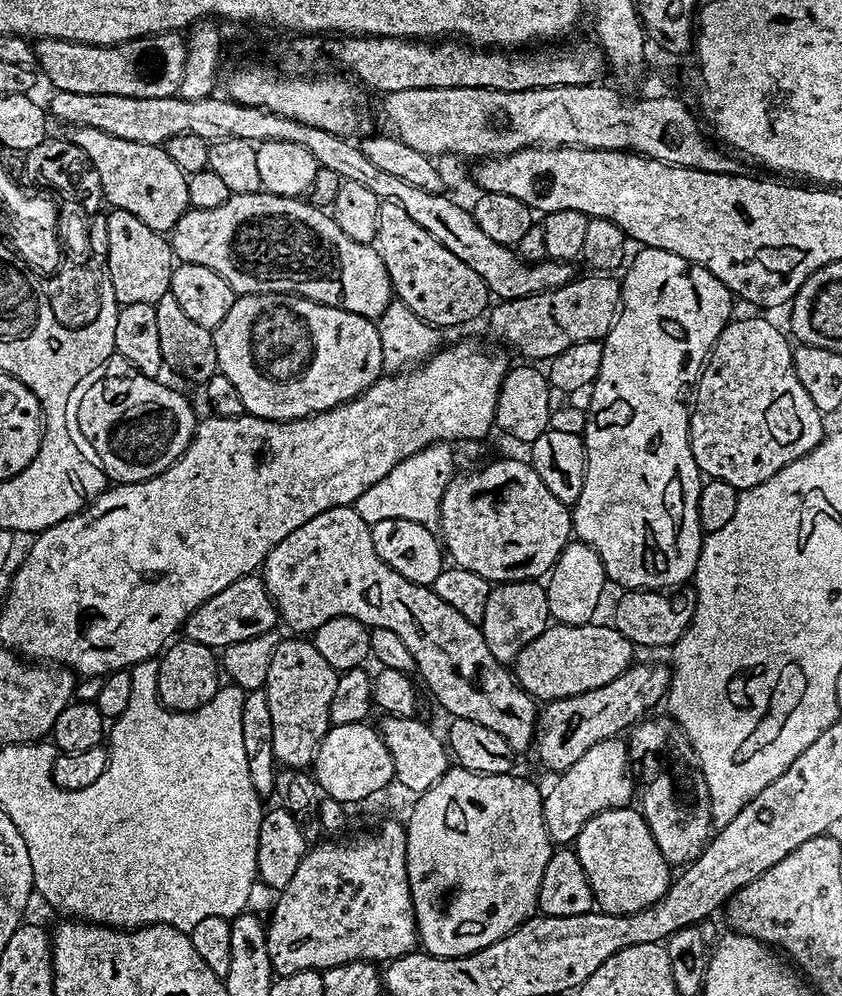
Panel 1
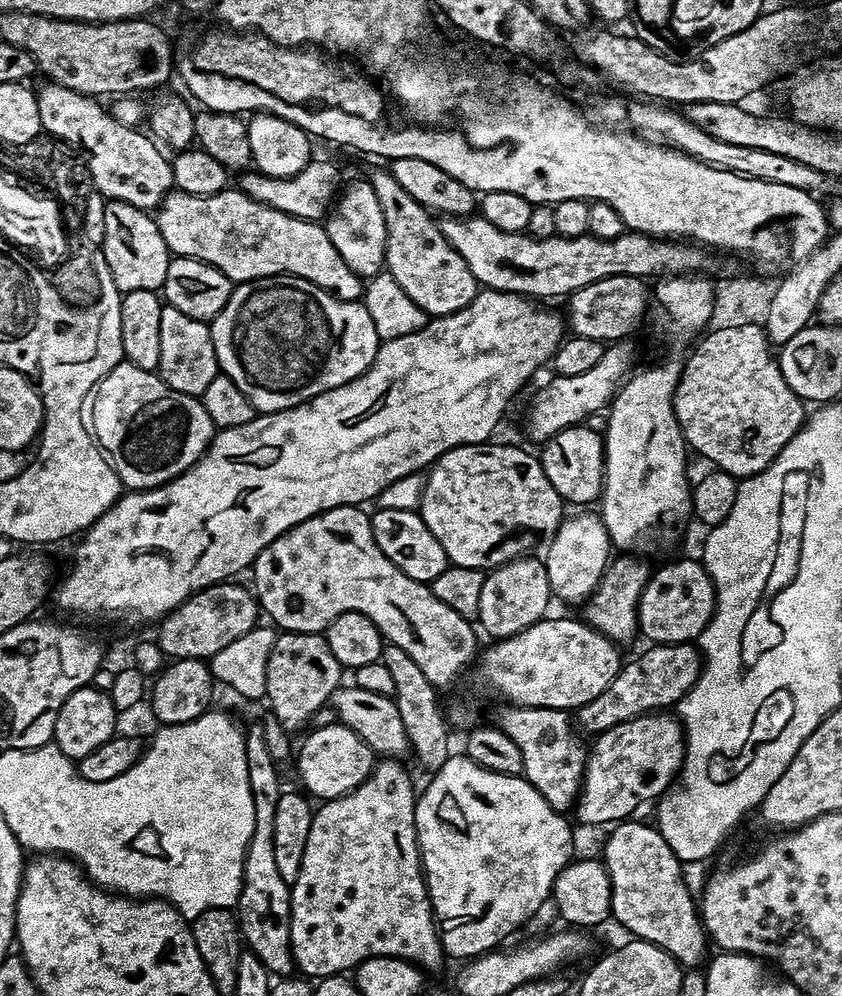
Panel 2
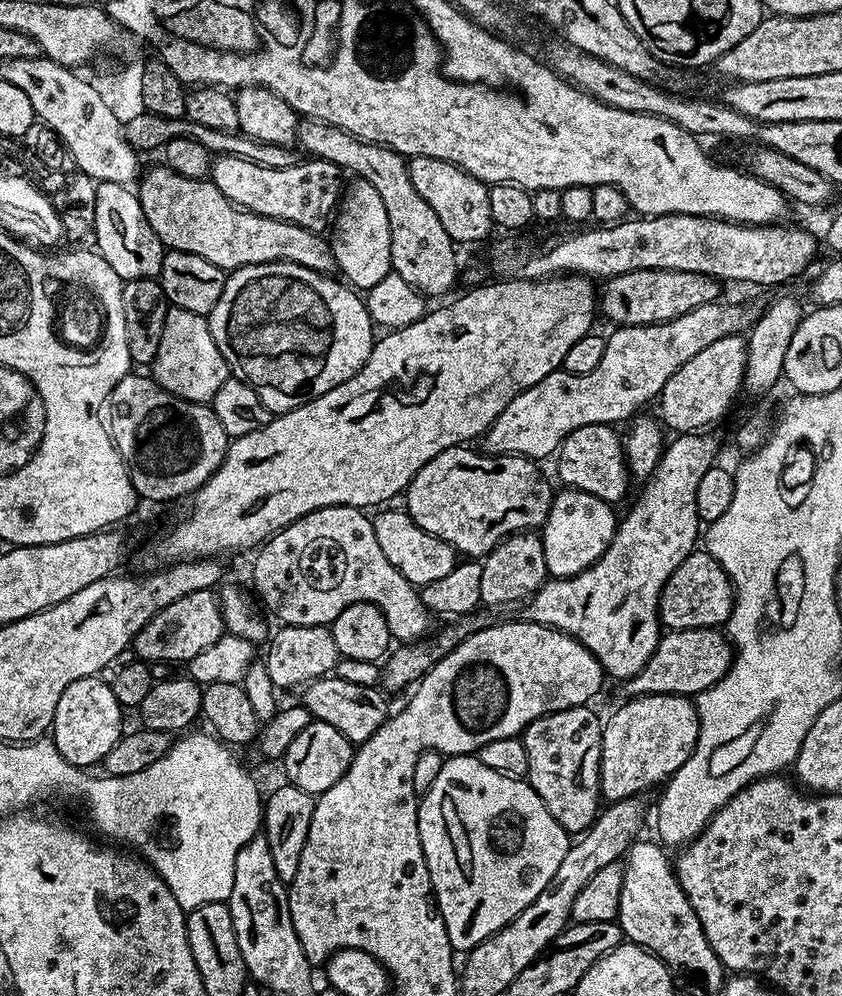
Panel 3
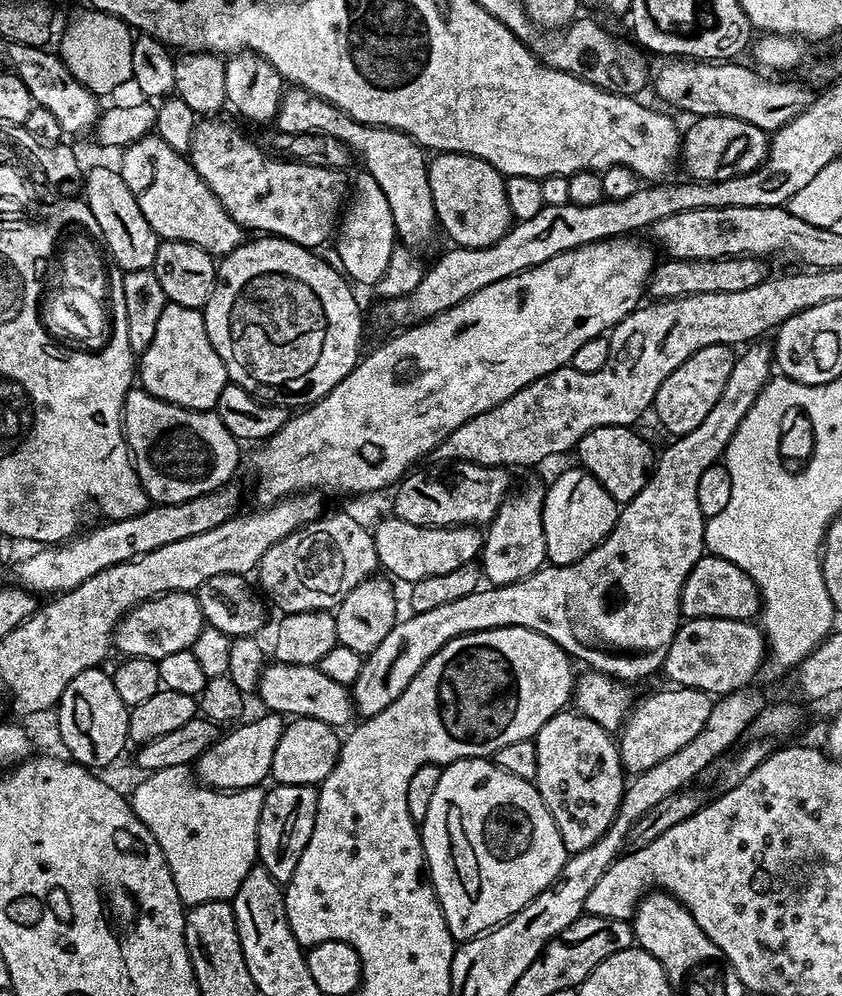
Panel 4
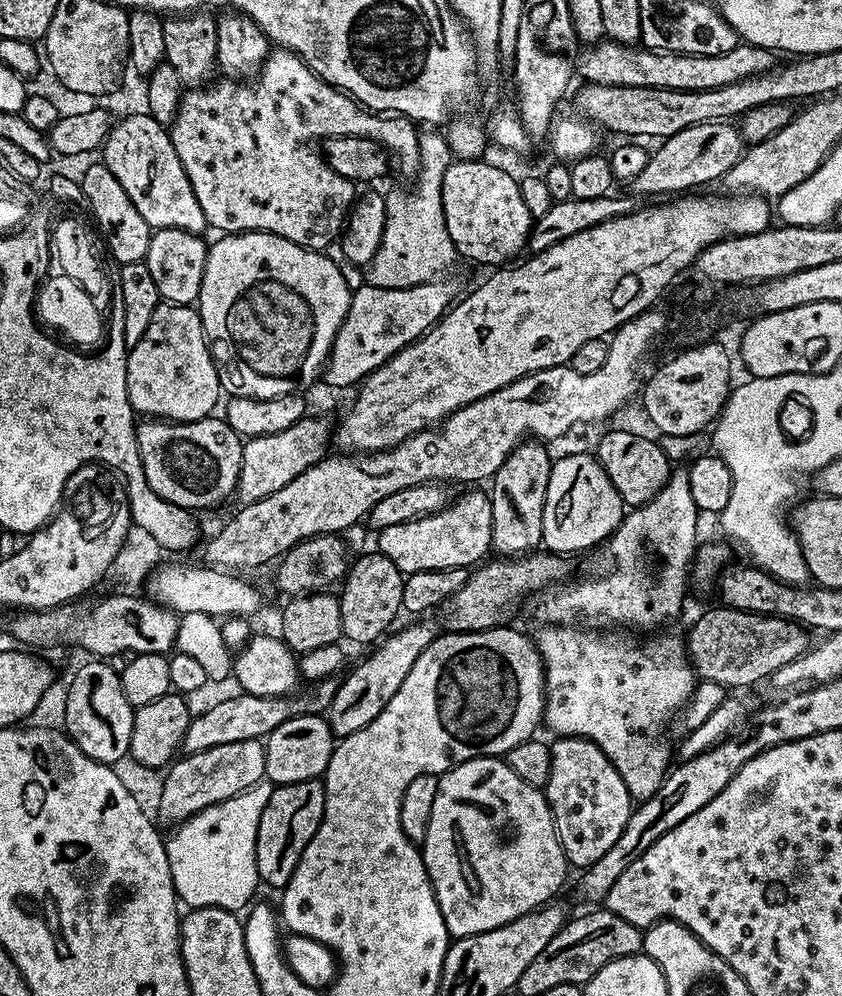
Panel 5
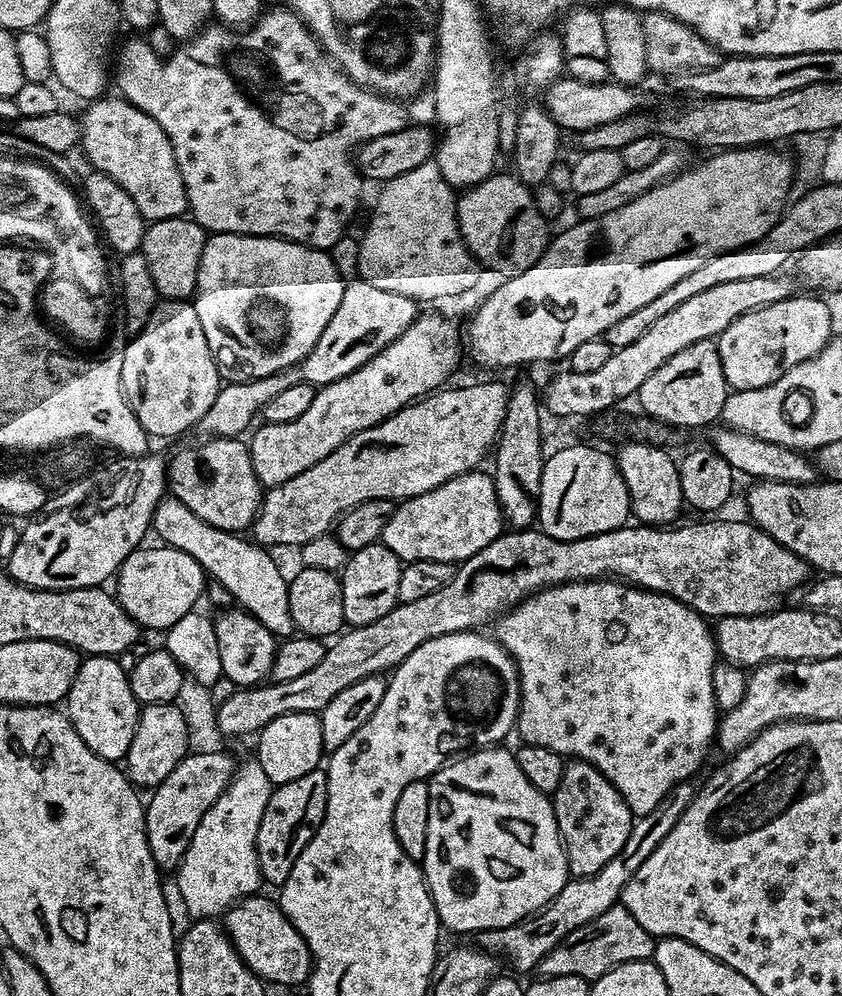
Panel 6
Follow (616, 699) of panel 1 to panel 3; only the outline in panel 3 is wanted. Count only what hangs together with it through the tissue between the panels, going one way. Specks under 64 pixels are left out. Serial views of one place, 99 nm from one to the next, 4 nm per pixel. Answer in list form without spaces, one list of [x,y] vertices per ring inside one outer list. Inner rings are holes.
[[[694,628],[677,632],[668,630],[661,635],[654,654],[650,654],[650,662],[646,662],[636,676],[623,681],[622,688],[632,698],[654,694],[695,698],[730,671],[733,659],[733,645],[720,628]]]

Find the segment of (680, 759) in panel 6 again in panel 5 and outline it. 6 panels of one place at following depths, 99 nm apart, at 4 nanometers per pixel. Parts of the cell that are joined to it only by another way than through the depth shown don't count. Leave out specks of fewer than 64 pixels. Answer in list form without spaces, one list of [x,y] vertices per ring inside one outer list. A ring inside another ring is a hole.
[[[544,626],[541,629],[534,636],[534,643],[544,664],[543,727],[548,727],[556,738],[577,736],[594,742],[602,754],[614,762],[614,770],[622,774],[622,782],[626,782],[626,790],[633,801],[649,800],[664,784],[673,763],[674,748],[668,745],[664,731],[672,715],[691,701],[698,683],[685,641],[681,637],[679,640],[676,636],[660,636],[645,644],[619,644],[616,640],[607,640],[604,637],[607,635],[583,626]]]

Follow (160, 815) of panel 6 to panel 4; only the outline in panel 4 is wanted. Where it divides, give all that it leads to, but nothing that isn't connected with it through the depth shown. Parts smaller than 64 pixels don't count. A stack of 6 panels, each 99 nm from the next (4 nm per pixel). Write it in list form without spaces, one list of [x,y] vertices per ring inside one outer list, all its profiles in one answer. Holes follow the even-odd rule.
[[[264,712],[263,715],[221,735],[194,762],[197,781],[217,791],[240,791],[261,785],[271,775],[274,751],[284,733],[285,719],[281,713]],[[240,726],[240,727],[239,727]]]

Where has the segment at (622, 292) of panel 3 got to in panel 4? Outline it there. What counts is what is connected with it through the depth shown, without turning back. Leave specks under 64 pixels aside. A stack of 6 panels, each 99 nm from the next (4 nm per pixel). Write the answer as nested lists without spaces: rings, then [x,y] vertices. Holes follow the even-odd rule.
[[[727,256],[717,260],[673,260],[664,258],[653,267],[652,276],[648,279],[647,295],[653,301],[676,300],[679,296],[693,296],[694,294],[735,294],[737,290],[750,290],[750,286],[758,286],[769,279],[770,272],[763,259],[759,256]]]

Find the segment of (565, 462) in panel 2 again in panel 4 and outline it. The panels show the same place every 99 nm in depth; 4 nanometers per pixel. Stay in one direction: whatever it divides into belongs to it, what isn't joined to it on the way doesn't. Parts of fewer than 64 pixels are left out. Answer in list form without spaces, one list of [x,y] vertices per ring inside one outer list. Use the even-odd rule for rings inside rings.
[[[602,426],[590,430],[574,449],[579,467],[586,469],[618,502],[627,502],[636,497],[638,490],[646,486],[654,467],[654,451],[631,427],[615,428]]]

